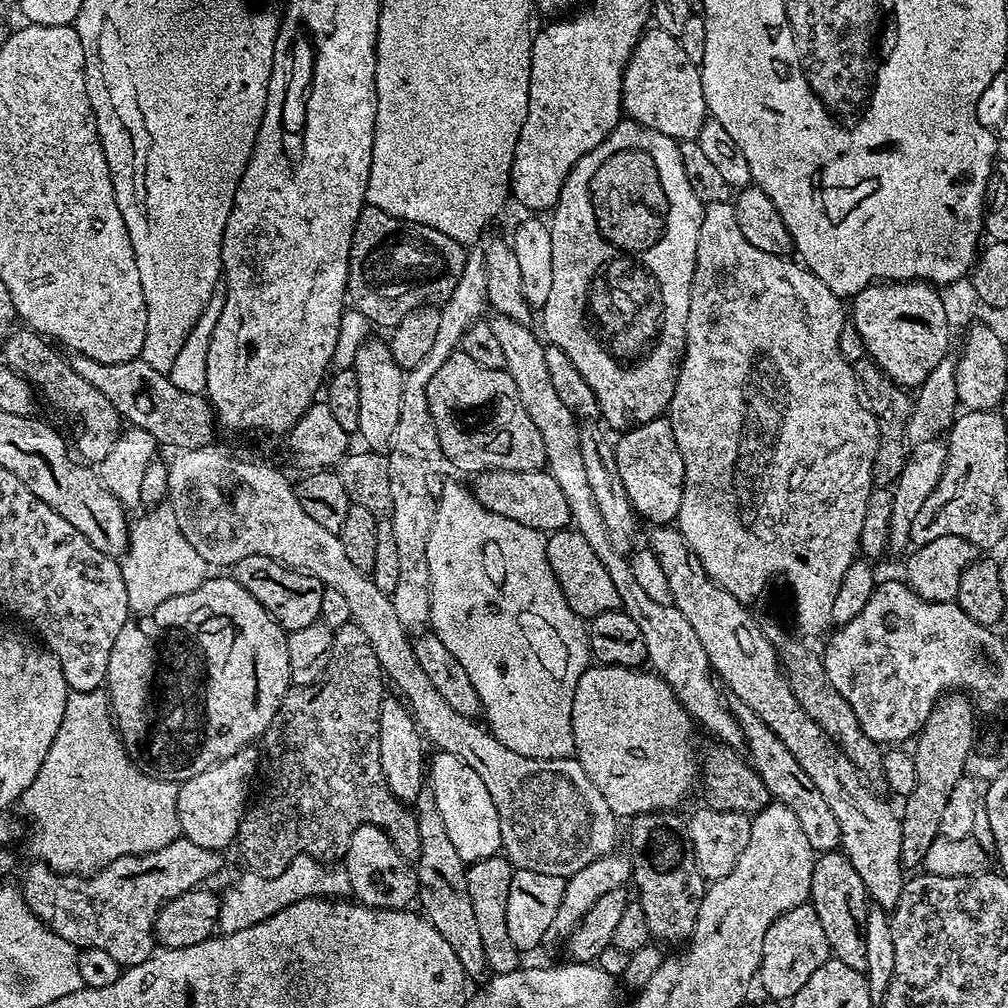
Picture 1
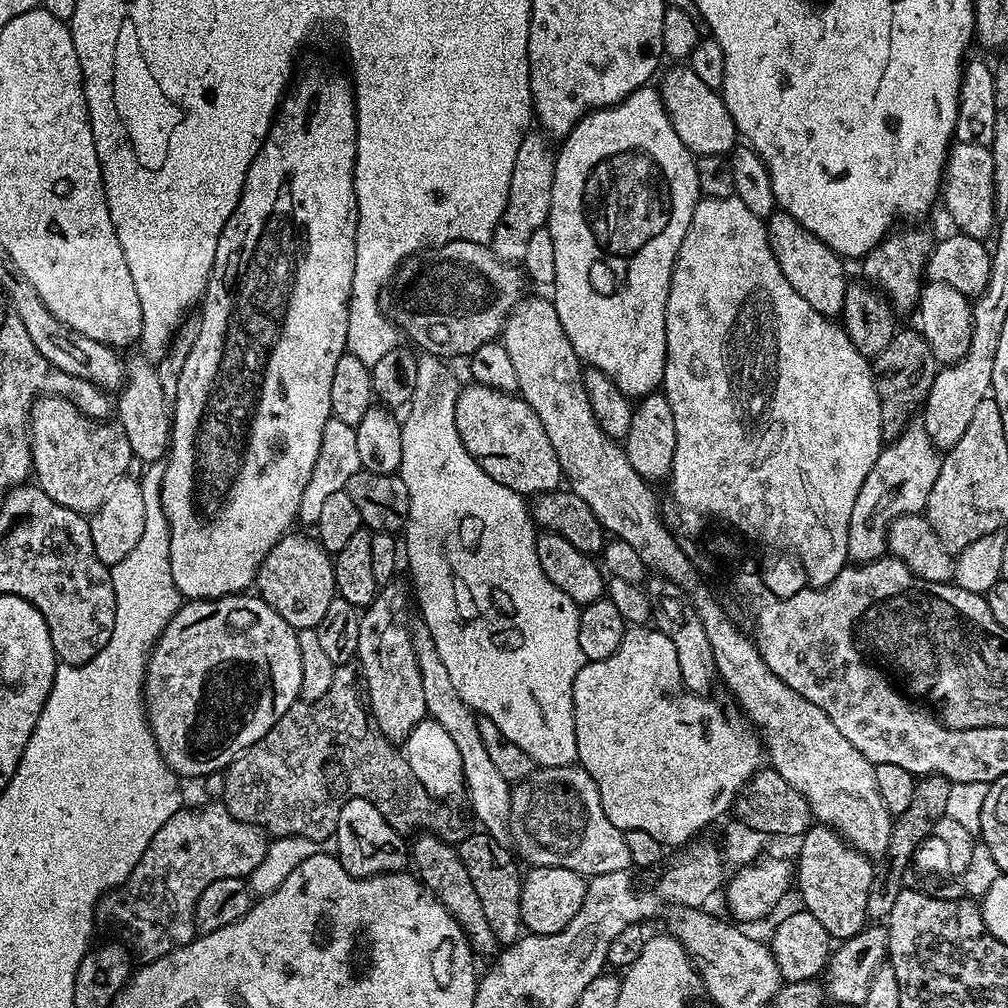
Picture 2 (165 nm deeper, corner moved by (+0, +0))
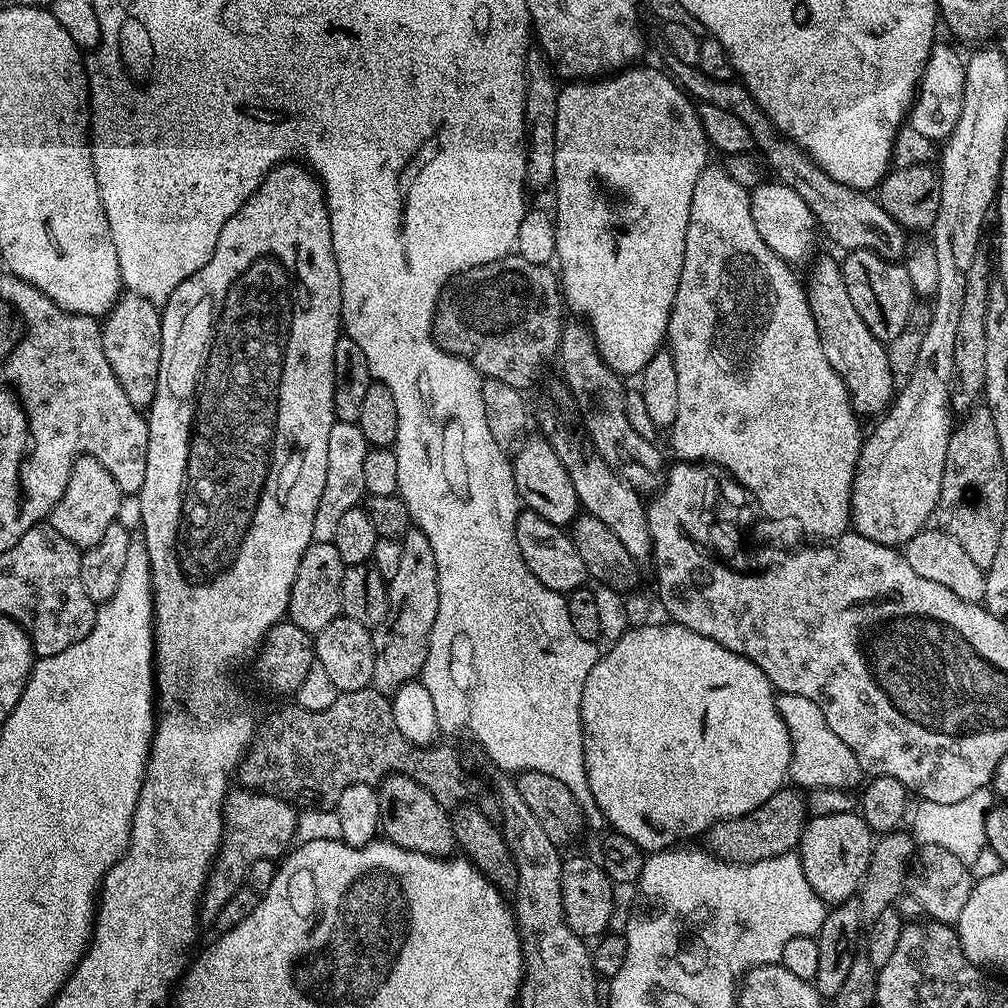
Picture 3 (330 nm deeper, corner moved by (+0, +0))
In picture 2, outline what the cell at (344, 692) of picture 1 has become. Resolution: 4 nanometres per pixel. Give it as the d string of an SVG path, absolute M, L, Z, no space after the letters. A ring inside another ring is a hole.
M355 663L336 665L334 683L322 698L311 702L297 702L278 718L278 722L254 746L250 746L239 758L232 761L223 773L224 808L234 818L250 822L263 828L269 837L301 836L316 841L335 837L338 814L348 800L366 798L390 822L398 833L409 834L415 828L427 830L433 836L453 846L470 835L470 827L452 809L451 803L435 800L414 778L410 762L403 751L387 740L372 721L372 713L366 703L366 692L362 687L362 677Z

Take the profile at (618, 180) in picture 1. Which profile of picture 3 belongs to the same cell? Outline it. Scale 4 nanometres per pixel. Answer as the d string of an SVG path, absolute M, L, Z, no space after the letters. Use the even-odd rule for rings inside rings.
M629 66L623 70L617 71L615 74L609 75L607 78L582 79L575 82L568 82L560 89L560 97L558 98L558 122L556 123L556 149L554 150L554 189L556 188L556 208L554 207L554 219L556 221L556 258L555 263L560 264L558 267L558 279L562 289L563 299L566 301L567 307L577 312L577 317L586 321L588 328L591 329L592 336L596 340L597 350L600 351L602 359L605 360L606 366L614 371L621 378L628 376L635 377L646 366L646 362L650 362L650 358L654 358L656 352L661 351L662 345L665 343L668 334L668 319L672 313L674 306L674 294L678 294L678 278L682 278L682 258L686 254L686 226L690 222L690 198L694 198L694 186L698 186L698 178L702 174L702 170L709 167L708 152L710 153L710 145L708 143L708 135L704 132L704 127L700 121L700 113L697 105L693 103L687 92L676 83L675 79L667 71L659 72L656 68L640 68L641 66Z

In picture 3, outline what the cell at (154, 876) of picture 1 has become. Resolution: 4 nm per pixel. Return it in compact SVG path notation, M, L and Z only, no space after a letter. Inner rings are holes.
M236 786L224 800L224 833L220 850L216 853L208 874L206 891L202 897L202 916L215 921L218 910L234 898L238 886L248 873L248 867L259 860L279 861L293 847L296 840L297 809L289 801Z

